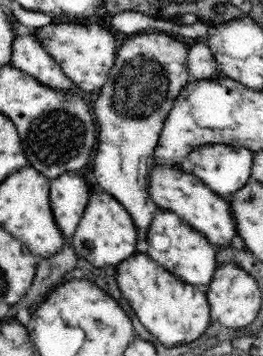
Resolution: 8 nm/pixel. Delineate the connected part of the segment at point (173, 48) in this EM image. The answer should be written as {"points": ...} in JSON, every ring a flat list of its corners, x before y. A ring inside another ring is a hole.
{"points":[[166,33,132,35,117,49,114,66,94,102,98,134,93,172,102,190,128,211,137,227,140,248,146,242,154,214,162,210,150,197,148,170,168,113,191,77,187,69,188,42]]}

